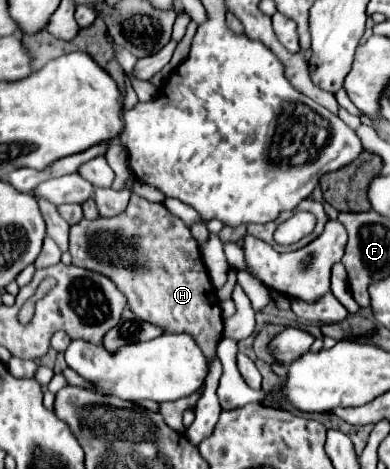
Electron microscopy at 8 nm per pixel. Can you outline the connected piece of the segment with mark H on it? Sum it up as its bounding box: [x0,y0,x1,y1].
[69,193,223,361]

